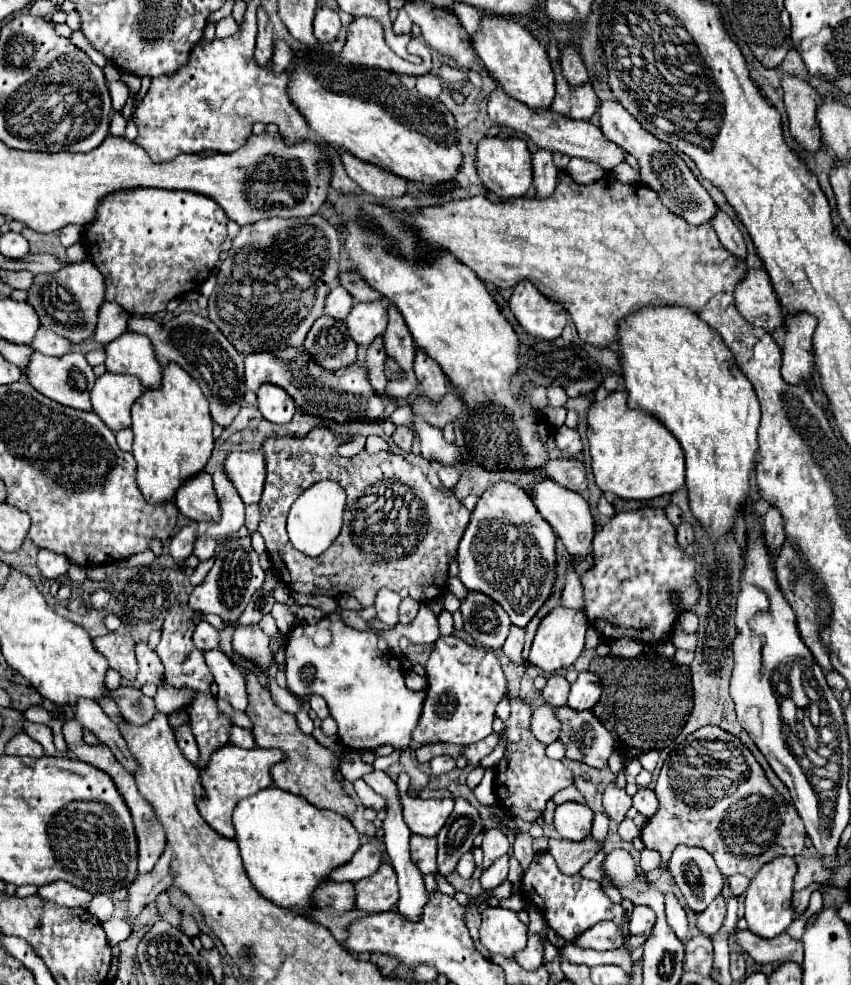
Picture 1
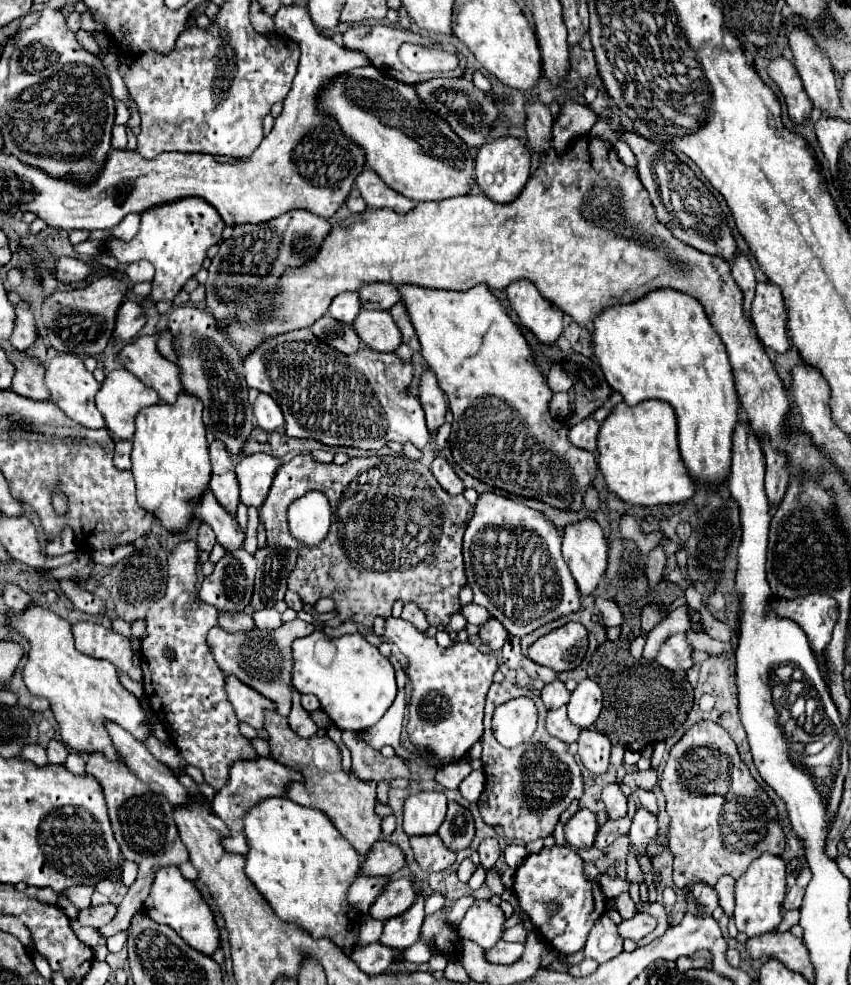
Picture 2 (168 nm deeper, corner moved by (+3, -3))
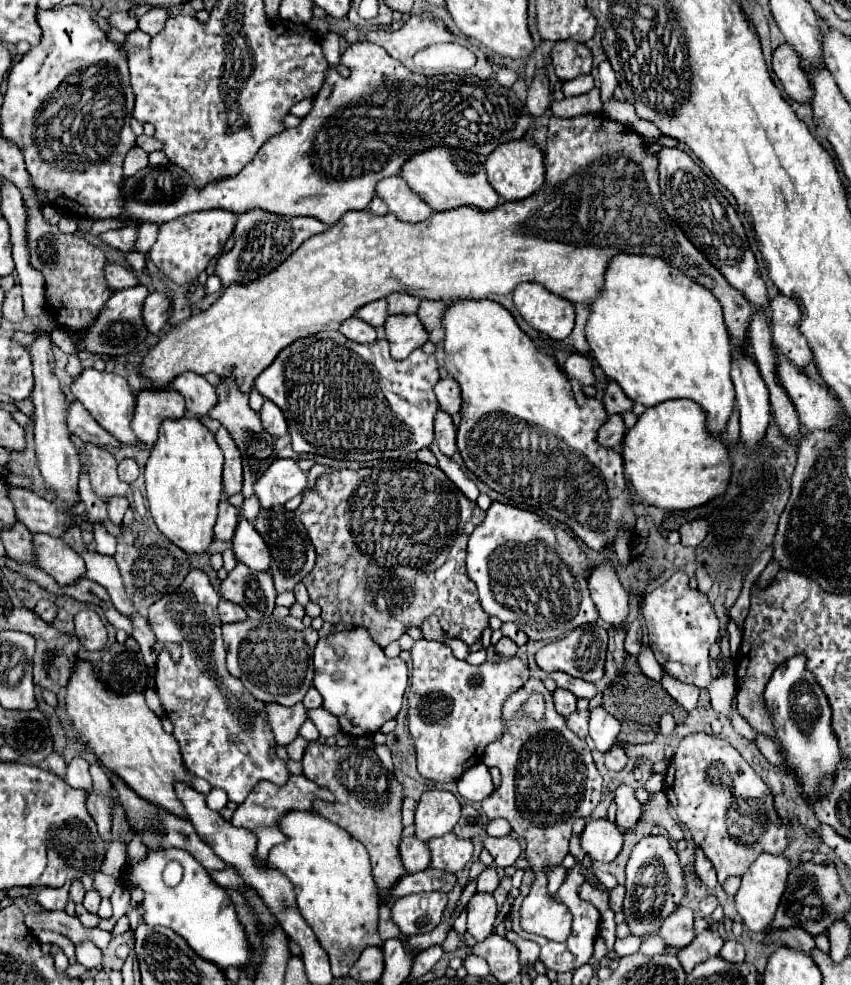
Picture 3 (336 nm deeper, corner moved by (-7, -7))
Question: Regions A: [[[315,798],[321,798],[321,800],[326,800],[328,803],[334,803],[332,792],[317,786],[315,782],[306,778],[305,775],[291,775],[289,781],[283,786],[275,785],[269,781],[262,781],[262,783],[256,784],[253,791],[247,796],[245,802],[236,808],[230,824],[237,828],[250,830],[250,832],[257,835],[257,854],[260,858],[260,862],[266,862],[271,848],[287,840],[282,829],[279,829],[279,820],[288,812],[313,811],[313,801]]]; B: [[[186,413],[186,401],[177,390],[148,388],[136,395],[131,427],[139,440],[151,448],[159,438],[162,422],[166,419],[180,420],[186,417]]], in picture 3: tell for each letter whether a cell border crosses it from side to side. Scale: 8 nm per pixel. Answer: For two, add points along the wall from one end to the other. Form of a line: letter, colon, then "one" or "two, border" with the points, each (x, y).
A: one
B: one

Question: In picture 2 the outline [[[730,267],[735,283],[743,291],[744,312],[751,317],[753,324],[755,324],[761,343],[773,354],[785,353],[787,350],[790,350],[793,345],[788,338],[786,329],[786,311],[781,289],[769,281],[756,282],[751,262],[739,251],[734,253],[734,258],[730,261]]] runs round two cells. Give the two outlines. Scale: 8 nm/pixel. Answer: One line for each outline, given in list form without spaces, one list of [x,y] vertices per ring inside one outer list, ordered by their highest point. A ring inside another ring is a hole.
[[[741,252],[734,253],[734,258],[730,261],[731,275],[735,283],[743,291],[744,303],[743,309],[746,315],[750,315],[750,304],[754,297],[756,289],[756,279],[751,262]]]
[[[756,282],[750,315],[761,343],[771,353],[785,353],[793,346],[786,329],[781,289],[771,282]]]

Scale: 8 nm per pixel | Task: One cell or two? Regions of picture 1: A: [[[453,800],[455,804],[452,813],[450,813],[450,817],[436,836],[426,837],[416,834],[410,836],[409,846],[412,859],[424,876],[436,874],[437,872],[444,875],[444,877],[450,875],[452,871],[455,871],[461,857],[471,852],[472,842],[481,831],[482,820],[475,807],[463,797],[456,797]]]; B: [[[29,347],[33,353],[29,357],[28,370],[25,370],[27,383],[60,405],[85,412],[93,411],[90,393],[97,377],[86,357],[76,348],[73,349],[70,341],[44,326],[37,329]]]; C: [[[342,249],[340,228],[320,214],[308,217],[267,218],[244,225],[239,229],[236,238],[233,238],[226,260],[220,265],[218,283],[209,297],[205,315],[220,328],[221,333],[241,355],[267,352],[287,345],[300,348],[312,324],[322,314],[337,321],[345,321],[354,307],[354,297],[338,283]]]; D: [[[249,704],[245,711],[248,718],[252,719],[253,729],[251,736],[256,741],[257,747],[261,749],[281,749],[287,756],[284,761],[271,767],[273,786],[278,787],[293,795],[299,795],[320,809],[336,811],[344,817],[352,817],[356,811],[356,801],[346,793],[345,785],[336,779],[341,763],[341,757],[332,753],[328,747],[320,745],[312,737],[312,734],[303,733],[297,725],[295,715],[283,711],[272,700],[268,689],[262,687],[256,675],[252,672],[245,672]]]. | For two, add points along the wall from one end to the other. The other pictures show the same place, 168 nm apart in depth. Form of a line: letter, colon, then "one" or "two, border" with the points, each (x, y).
A: two, border (436, 836), (436, 854), (437, 871)
B: two, border (72, 348), (60, 356), (47, 355), (37, 350), (33, 351)
C: two, border (337, 282), (326, 295), (323, 306), (324, 313)
D: one

